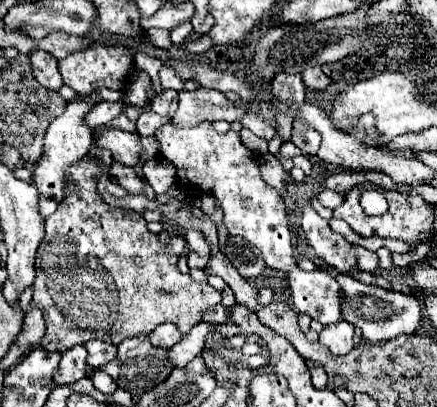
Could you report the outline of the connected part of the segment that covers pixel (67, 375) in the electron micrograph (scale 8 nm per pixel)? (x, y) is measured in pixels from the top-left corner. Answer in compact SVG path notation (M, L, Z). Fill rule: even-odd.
M74 346L62 354L60 368L54 376L56 384L74 384L76 380L86 376L88 370L88 350L86 346Z

